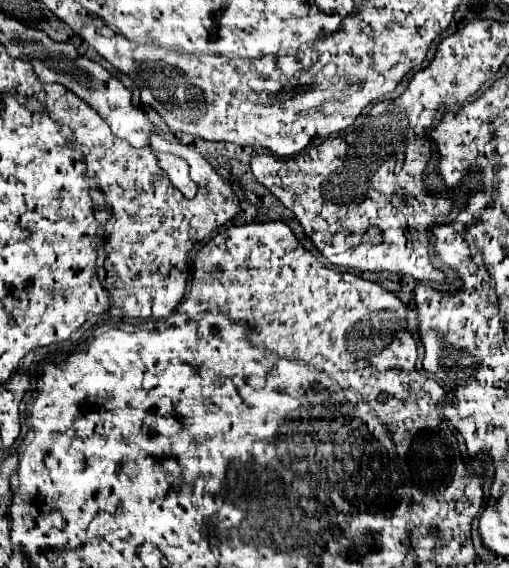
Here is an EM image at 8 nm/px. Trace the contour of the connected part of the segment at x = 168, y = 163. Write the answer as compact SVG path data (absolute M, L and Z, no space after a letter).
M160 154L158 160L160 160L160 166L164 168L164 172L168 174L168 178L172 180L172 184L186 198L194 198L196 196L196 184L188 176L188 164L174 154Z

